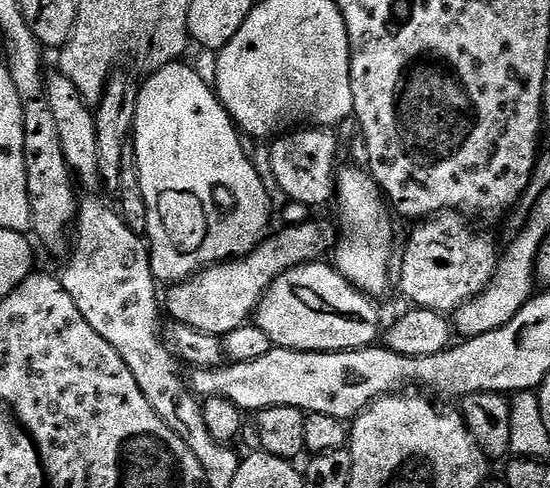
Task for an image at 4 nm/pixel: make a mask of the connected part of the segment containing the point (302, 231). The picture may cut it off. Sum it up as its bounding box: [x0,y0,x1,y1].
[163,221,335,337]

